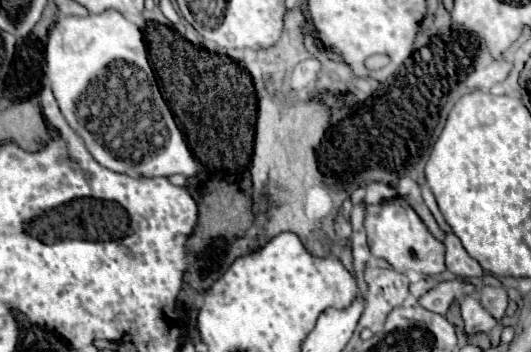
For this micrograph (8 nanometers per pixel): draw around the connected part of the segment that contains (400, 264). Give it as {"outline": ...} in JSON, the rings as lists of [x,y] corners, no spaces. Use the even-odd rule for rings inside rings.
{"outline":[[[392,198],[378,206],[366,208],[364,228],[368,234],[368,248],[376,258],[384,258],[396,272],[406,274],[410,270],[422,276],[436,276],[446,270],[444,242],[434,238],[414,208],[404,198]]]}

